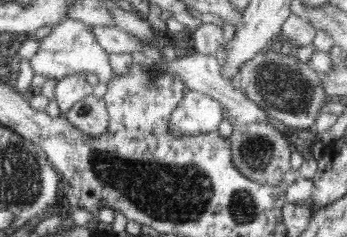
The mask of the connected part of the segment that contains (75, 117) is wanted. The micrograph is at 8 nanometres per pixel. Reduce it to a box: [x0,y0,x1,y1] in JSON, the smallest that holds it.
[64,95,109,136]

